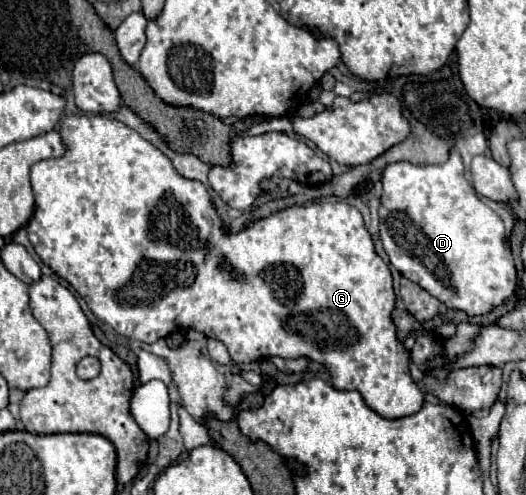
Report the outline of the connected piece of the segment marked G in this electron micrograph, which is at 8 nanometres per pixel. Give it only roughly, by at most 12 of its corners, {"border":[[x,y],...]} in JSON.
{"border":[[117,118],[31,168],[35,254],[117,334],[311,358],[421,410],[357,208],[225,234]]}

